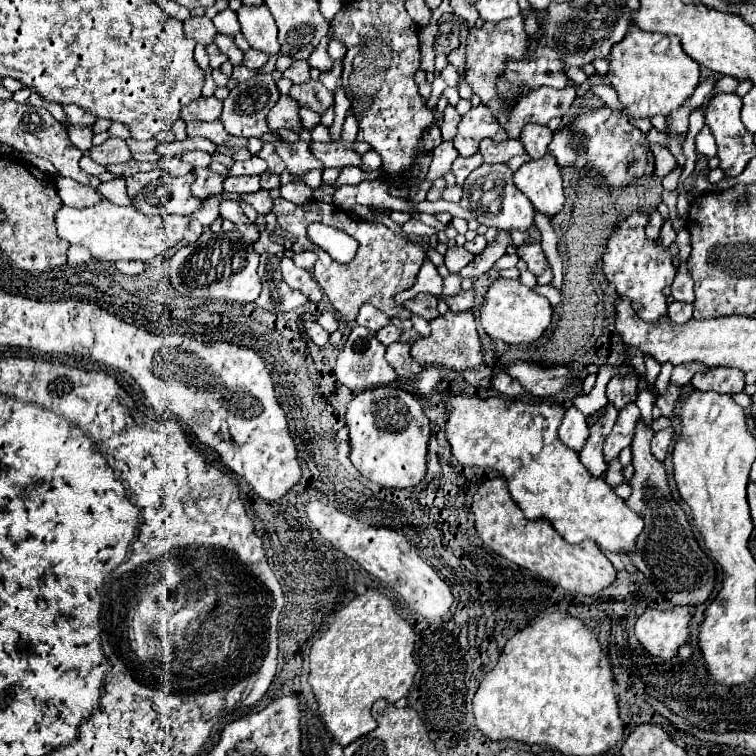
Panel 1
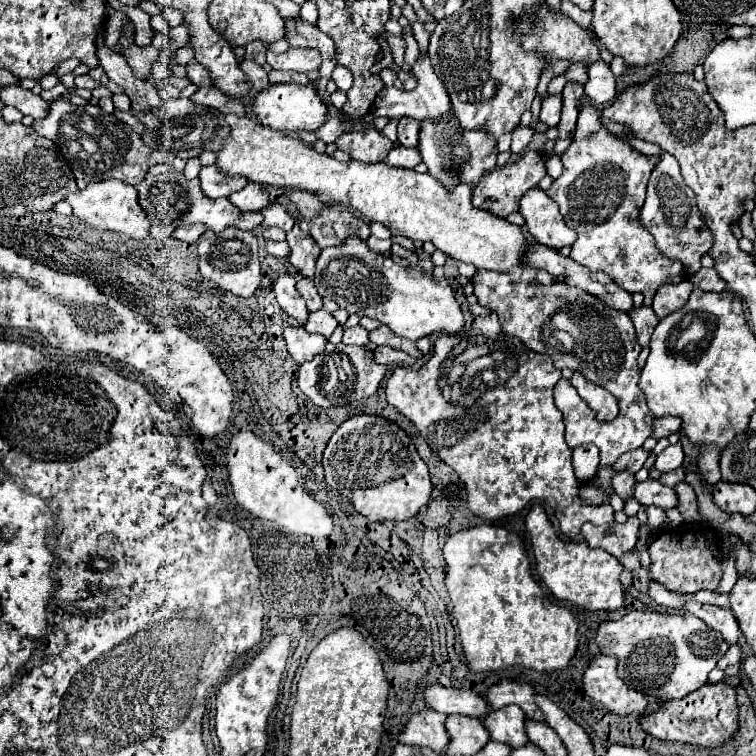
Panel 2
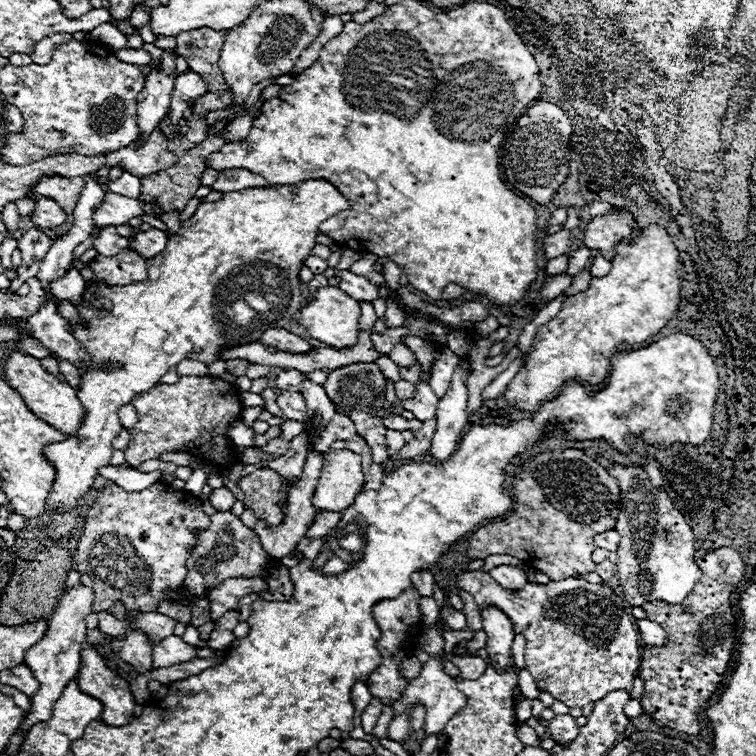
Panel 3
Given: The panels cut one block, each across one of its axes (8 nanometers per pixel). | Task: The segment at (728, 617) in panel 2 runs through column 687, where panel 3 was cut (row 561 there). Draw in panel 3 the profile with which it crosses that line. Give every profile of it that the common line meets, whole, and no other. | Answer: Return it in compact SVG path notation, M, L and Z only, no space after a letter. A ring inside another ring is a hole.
M604 560L600 564L596 564L596 570L594 570L602 580L608 580L616 574L616 564L612 560Z

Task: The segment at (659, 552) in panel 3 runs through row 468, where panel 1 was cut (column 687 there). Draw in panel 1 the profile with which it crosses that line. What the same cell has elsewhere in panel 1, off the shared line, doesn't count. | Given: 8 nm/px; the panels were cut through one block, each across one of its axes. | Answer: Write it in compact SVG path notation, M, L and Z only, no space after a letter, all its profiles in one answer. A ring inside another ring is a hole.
M690 608L672 610L646 610L634 624L638 642L648 654L662 660L678 656L678 648L690 642Z

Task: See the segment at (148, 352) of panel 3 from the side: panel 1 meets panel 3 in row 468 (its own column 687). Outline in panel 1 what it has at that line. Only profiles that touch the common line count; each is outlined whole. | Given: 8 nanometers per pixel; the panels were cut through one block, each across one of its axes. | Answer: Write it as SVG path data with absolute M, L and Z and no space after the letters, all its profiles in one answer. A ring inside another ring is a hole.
M632 30L622 42L612 48L608 82L620 96L620 102L634 118L652 118L656 114L668 116L678 110L696 90L700 66L688 58L676 36L652 34L644 30Z

